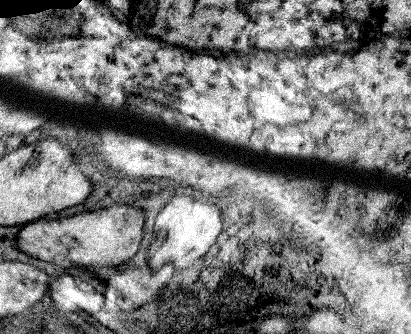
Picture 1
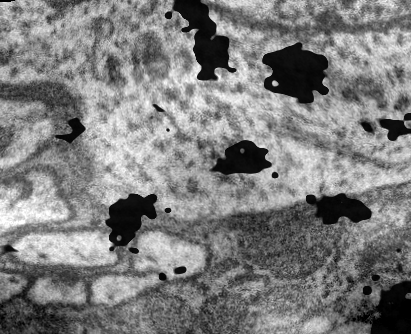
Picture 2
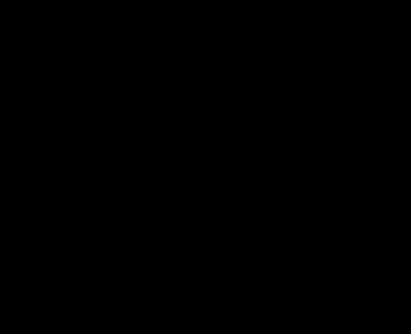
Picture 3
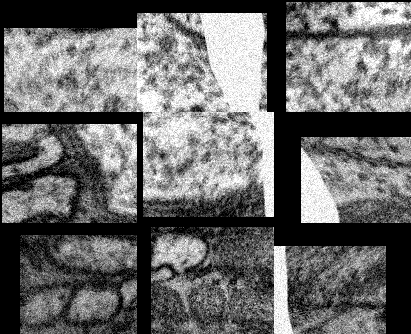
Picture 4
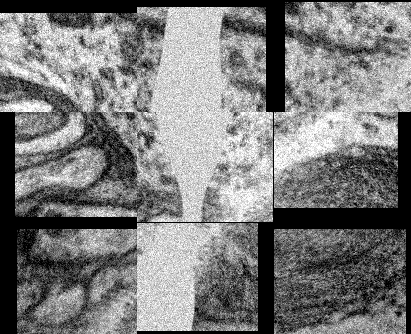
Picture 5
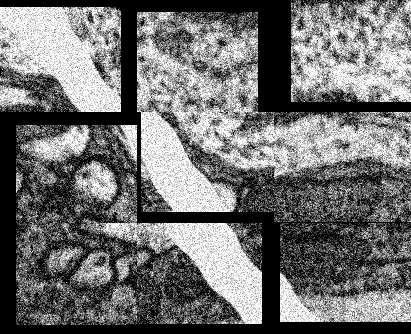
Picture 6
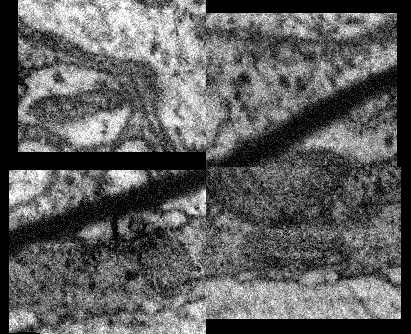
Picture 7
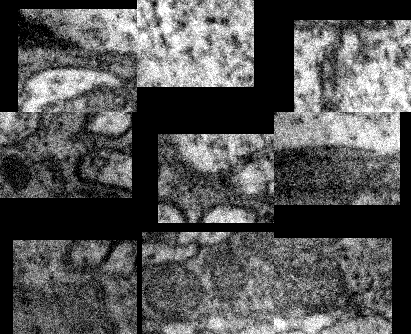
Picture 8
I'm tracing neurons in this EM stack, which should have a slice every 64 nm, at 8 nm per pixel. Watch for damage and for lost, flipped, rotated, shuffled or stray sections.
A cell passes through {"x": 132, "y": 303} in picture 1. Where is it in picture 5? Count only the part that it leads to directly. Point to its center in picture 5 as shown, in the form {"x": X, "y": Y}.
{"x": 104, "y": 281}

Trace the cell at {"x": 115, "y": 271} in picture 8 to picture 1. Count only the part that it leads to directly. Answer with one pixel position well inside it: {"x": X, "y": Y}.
{"x": 67, "y": 295}

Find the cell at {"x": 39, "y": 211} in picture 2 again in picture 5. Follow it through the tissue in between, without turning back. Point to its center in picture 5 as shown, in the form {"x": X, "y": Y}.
{"x": 76, "y": 169}

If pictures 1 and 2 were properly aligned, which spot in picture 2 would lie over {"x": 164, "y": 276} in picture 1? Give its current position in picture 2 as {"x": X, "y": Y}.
{"x": 149, "y": 286}

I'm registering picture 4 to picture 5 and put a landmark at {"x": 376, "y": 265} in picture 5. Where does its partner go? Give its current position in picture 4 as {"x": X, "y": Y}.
{"x": 309, "y": 300}

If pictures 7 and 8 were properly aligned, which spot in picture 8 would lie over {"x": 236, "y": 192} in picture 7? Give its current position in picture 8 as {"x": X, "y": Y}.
{"x": 261, "y": 239}

